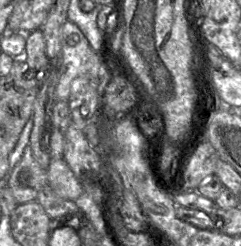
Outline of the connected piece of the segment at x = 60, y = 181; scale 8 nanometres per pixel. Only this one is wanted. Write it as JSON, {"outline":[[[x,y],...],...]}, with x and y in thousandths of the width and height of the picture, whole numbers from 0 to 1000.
{"outline":[[[212,642],[195,720],[212,768],[270,813],[311,817],[349,785],[344,756],[261,642]]]}

